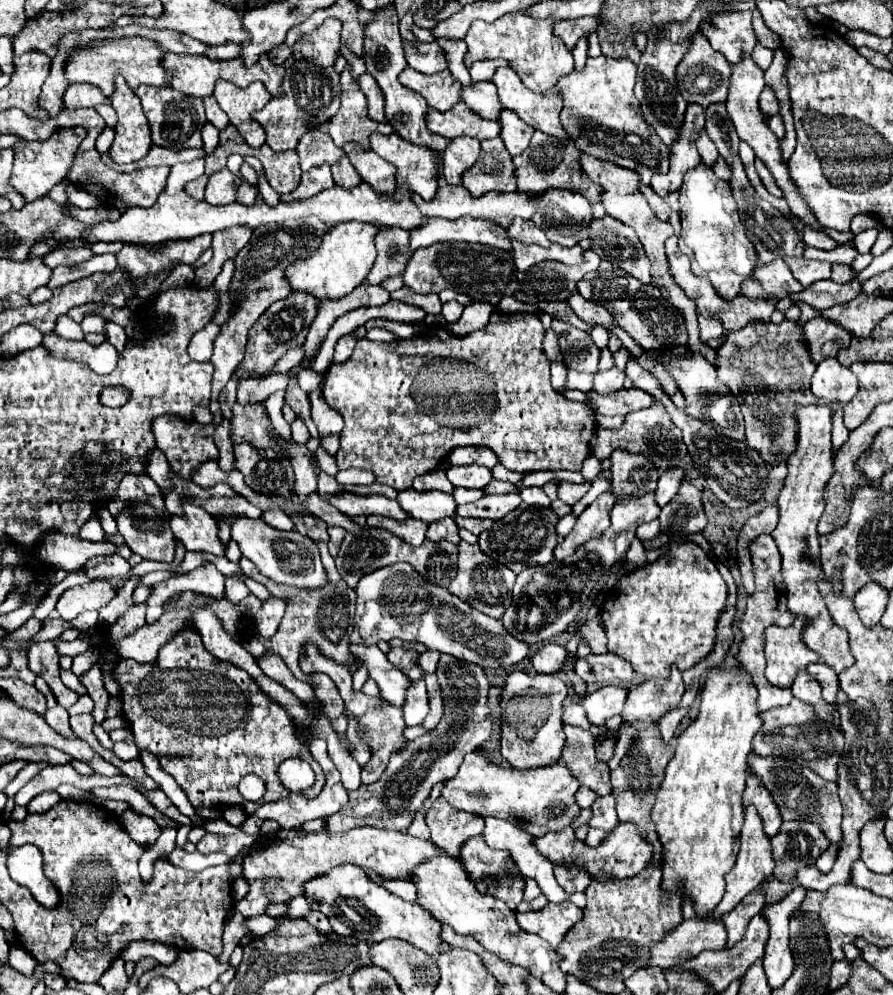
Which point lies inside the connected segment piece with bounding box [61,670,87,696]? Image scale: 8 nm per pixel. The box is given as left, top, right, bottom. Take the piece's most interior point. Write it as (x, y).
(69, 679)

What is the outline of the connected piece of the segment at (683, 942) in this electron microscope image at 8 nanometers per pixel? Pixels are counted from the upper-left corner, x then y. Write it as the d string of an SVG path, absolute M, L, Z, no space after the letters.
M683 920L675 932L655 944L651 944L651 960L657 968L677 966L689 958L695 958L703 950L725 948L727 932L721 920Z

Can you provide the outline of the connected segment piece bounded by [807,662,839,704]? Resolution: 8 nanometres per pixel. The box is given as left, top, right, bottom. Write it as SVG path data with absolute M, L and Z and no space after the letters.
M815 662L815 664L809 664L807 666L809 674L815 676L819 682L821 682L821 688L823 688L823 698L827 702L835 702L837 700L837 690L839 690L839 680L837 680L837 672L833 668L827 668L827 664L823 662Z

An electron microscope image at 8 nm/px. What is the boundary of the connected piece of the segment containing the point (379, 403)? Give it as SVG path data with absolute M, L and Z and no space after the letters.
M493 312L491 320L485 328L475 330L467 336L455 336L455 334L449 334L447 330L443 330L441 326L431 326L427 332L423 332L411 340L393 340L389 344L387 342L359 340L355 344L351 358L347 362L333 364L327 370L325 382L323 382L323 396L325 396L327 404L333 410L337 410L345 420L345 428L341 432L341 450L335 456L337 468L339 470L345 470L345 468L371 470L377 476L377 482L383 482L383 484L395 488L397 492L403 492L403 490L411 488L411 484L417 476L435 470L453 448L457 448L457 446L485 446L485 448L491 448L495 452L495 456L499 456L499 462L505 468L515 470L515 472L533 472L533 470L575 470L575 472L579 472L583 460L591 452L589 446L591 446L591 438L595 434L595 412L587 402L571 402L561 392L555 392L551 388L551 380L549 380L551 360L543 352L543 336L545 336L545 330L543 330L541 320L537 316Z

